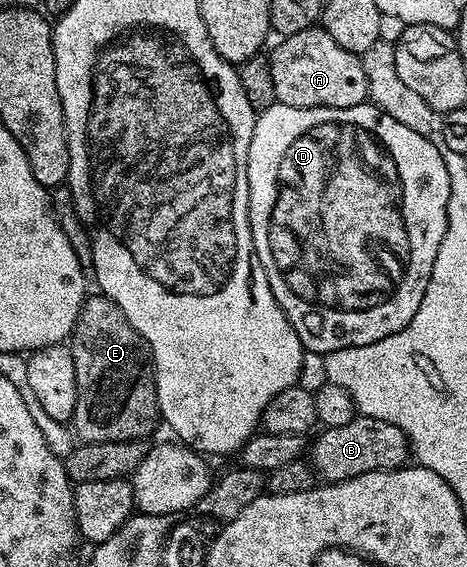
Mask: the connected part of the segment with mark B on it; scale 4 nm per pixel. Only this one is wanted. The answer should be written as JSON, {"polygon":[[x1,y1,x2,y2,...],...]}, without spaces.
{"polygon":[[358,414,357,418,347,421,347,425,327,427,320,432,317,440,312,440,311,466,322,480,338,483,344,479,354,479,372,471,396,471,406,466,411,459,409,438,399,425,379,421,375,417]]}

